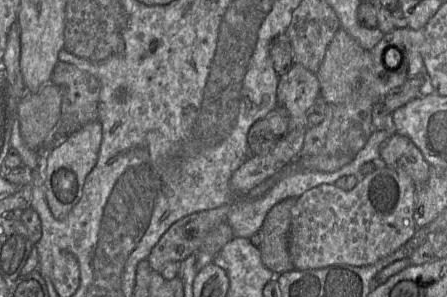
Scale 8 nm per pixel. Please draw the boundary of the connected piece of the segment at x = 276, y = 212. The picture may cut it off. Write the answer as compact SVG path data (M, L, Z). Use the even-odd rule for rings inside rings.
M296 198L276 204L266 215L262 225L263 239L259 245L262 263L275 275L295 269L289 253L291 211Z

